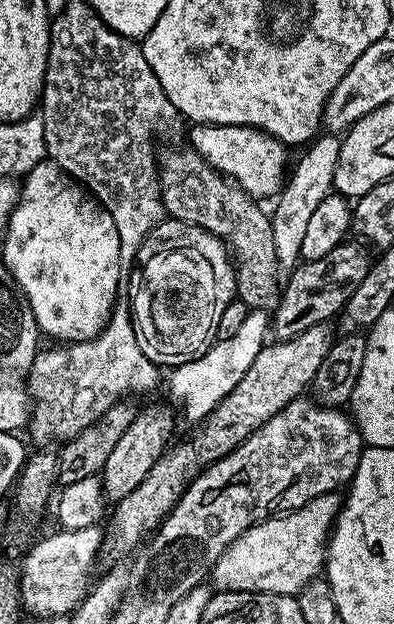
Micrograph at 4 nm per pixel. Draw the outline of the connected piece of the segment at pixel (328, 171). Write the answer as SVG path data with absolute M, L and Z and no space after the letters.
M320 135L318 139L306 147L305 151L307 153L296 164L294 161L293 167L290 169L289 175L286 177L275 202L277 203L275 214L273 213L270 217L273 241L276 247L275 259L278 267L287 268L286 270L296 267L301 254L301 241L305 239L305 226L309 226L309 218L313 218L318 204L326 196L332 195L335 187L335 170L337 168L341 140L338 135L327 135L331 136Z

